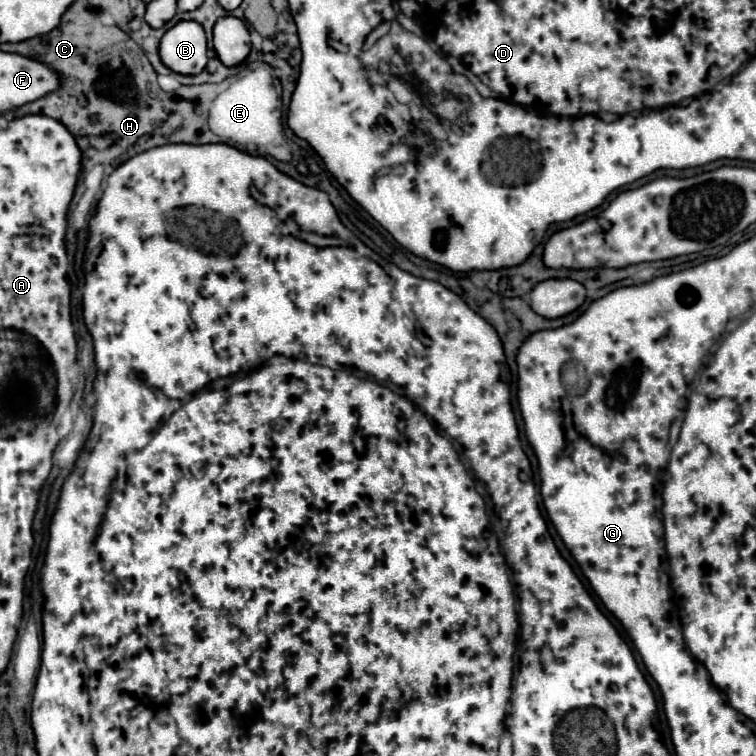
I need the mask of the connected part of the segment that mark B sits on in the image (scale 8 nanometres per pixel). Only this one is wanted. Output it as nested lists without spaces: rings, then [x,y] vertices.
[[[179,21],[161,39],[159,55],[165,67],[181,75],[197,75],[207,65],[207,39],[197,21]]]

